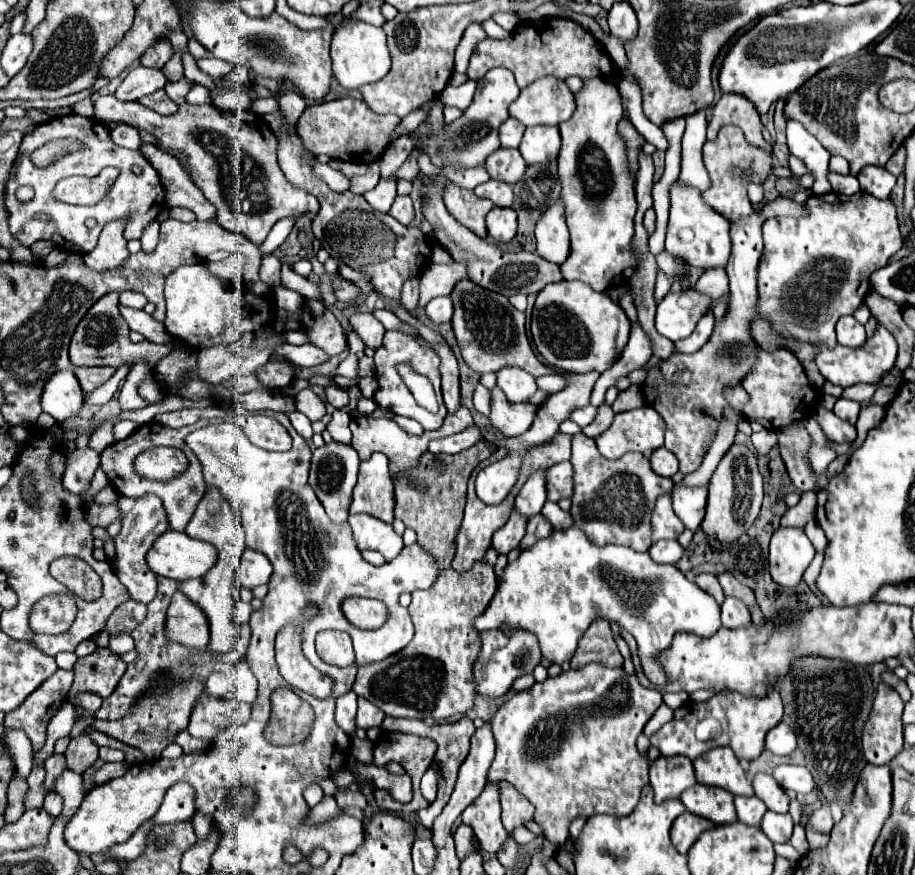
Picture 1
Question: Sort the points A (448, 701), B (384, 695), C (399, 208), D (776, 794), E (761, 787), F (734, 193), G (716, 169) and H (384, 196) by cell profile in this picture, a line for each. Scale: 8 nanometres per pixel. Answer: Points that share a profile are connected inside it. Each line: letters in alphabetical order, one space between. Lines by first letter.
A B
C
D E
F G
H

